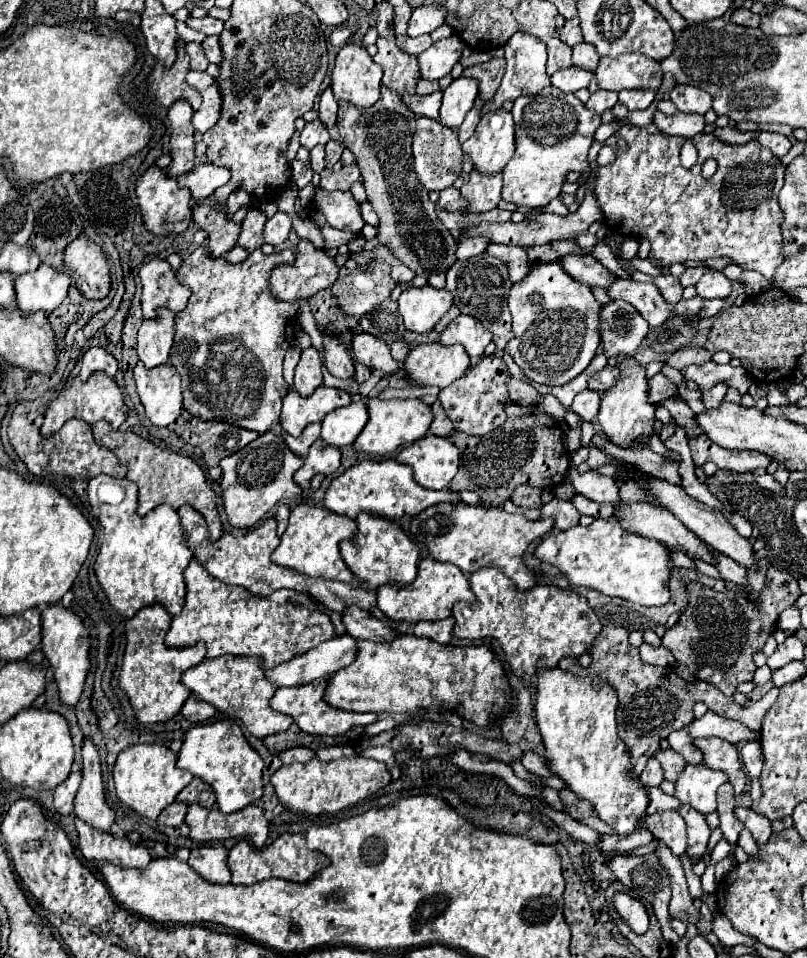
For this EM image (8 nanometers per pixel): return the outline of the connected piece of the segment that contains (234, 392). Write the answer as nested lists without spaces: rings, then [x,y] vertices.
[[[201,246],[193,250],[175,272],[177,282],[189,286],[191,296],[187,306],[175,314],[175,338],[169,362],[183,378],[183,408],[191,416],[201,418],[203,422],[217,420],[235,424],[239,428],[253,430],[259,436],[279,424],[281,400],[287,394],[281,364],[285,352],[291,346],[289,328],[297,318],[299,306],[273,300],[269,292],[269,272],[277,264],[291,264],[293,256],[295,254],[291,248],[273,252],[269,256],[265,256],[261,250],[255,250],[247,256],[247,260],[239,264],[227,264],[223,258],[205,256],[205,246]]]

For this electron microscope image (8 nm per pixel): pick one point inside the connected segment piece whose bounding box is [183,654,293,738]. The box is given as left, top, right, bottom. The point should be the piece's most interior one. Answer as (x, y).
(237, 687)

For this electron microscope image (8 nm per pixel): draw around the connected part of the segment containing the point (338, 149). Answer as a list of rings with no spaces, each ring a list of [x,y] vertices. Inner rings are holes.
[[[329,140],[325,146],[325,168],[333,168],[333,164],[339,162],[341,152],[343,152],[343,146],[335,140]]]

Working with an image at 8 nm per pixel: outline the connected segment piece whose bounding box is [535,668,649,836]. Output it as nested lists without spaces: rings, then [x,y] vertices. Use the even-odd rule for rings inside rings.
[[[553,668],[553,670],[541,670],[541,672],[537,674],[537,692],[535,692],[535,696],[537,696],[537,704],[535,704],[535,720],[537,720],[539,732],[541,732],[541,736],[543,736],[547,768],[549,768],[555,776],[559,776],[559,778],[565,782],[565,786],[567,786],[571,792],[575,792],[577,798],[581,798],[581,800],[589,800],[591,806],[593,806],[593,810],[597,812],[597,816],[599,816],[605,824],[609,824],[609,826],[615,830],[617,836],[633,834],[633,832],[635,832],[633,824],[637,824],[637,816],[643,814],[643,810],[647,808],[649,800],[647,800],[647,792],[645,792],[645,788],[639,784],[639,780],[637,780],[637,778],[627,778],[627,776],[625,776],[625,770],[629,768],[629,752],[627,752],[625,744],[621,742],[621,738],[617,736],[617,718],[615,718],[615,710],[617,710],[617,694],[615,694],[615,690],[613,690],[605,680],[601,680],[601,678],[595,678],[595,676],[575,678],[575,676],[569,674],[569,672],[563,672],[563,670],[559,670],[559,668]]]

